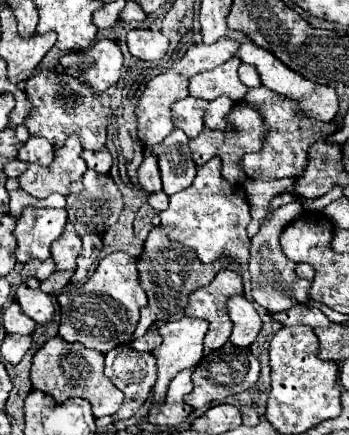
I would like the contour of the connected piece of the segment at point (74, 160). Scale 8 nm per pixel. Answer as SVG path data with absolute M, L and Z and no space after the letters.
M70 137L54 151L54 161L50 167L40 167L36 163L28 165L28 169L18 177L20 189L38 199L48 197L50 193L60 193L64 197L80 193L84 187L82 175L88 169L80 153L82 145L78 137Z

